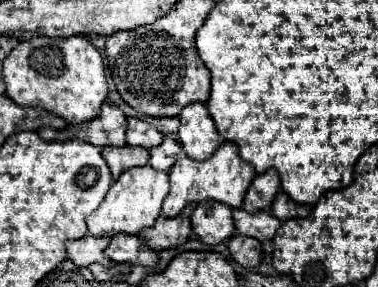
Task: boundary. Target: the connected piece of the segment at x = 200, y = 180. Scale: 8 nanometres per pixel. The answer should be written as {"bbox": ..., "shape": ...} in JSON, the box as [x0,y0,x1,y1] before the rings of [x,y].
{"bbox":[162,144,256,216],"shape":[[[222,144],[214,152],[214,156],[208,158],[206,162],[196,162],[196,160],[190,160],[190,158],[184,156],[168,172],[168,176],[170,176],[170,192],[168,192],[166,200],[164,200],[162,212],[166,216],[178,216],[178,212],[186,204],[190,204],[190,202],[202,204],[202,202],[208,202],[208,200],[226,204],[230,208],[242,208],[244,194],[246,194],[248,186],[252,184],[254,174],[256,174],[254,168],[240,158],[236,144]]]}

